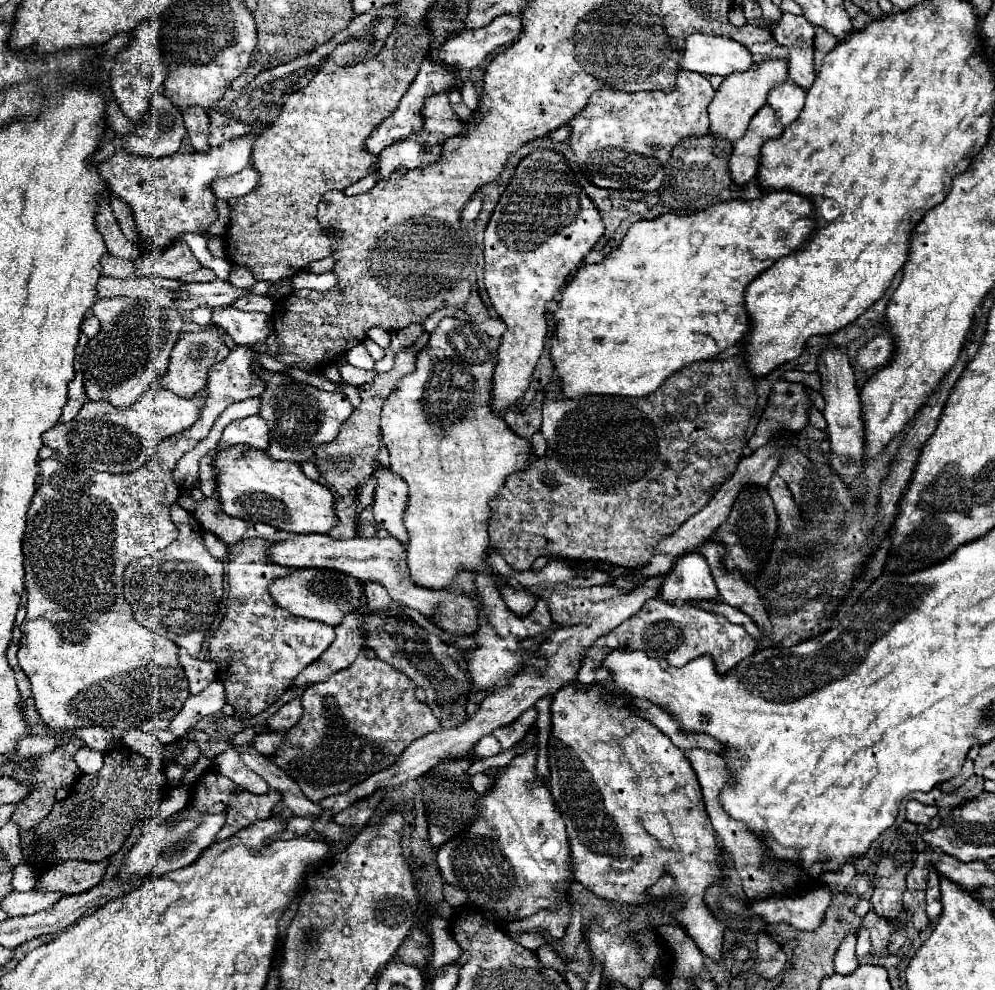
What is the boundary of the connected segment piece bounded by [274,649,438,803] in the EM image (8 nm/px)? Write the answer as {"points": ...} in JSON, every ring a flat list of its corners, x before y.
{"points":[[362,649,354,665,334,673,334,677,330,677,328,681,310,685,304,691,304,695,300,697,304,707,302,719,294,729,290,729,290,733,286,733,286,739,274,751,274,763,282,771,286,771,300,785,302,793,314,803,320,803,324,797,354,787,366,777,394,765,412,741,438,729,438,719,432,715,426,703,416,701,414,691,414,681,406,681,402,673,394,671,394,667,386,665,380,659,368,659]]}

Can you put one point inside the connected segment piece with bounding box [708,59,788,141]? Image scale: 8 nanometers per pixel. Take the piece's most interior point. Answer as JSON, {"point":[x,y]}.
{"point":[742,94]}

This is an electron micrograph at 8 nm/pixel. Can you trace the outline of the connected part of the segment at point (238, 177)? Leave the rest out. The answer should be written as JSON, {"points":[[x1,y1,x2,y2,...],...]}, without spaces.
{"points":[[246,167,238,171,236,175,230,177,220,177,210,183,210,191,218,199,228,199,228,197,242,197,258,187,258,171,252,167]]}

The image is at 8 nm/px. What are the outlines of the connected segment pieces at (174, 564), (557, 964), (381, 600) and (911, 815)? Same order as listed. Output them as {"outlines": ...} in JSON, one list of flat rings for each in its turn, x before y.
{"outlines":[[[200,533,190,535,192,541,180,543,174,541,166,549,152,553,148,557,132,561,124,571,124,599,130,603,134,611,134,619,148,627,152,633,158,633,170,641,174,641,178,647,186,649,188,655,198,657,202,651,202,641,214,621,214,615,218,613,218,605,222,599,222,575,224,575,224,563,214,559,202,545]],[[544,943,544,945,540,945,538,949,536,949,536,955,538,955,538,959,542,961,542,965,548,965,548,967,554,967,554,969,558,969,560,973,564,973,564,965,562,965,562,961,560,961,560,957,558,957,558,953,548,945,548,943]],[[366,581,364,589,366,589,366,597,368,597,372,609,384,609,386,605,392,603,392,599,390,599,388,591,384,589,384,585,380,585,376,581]],[[908,801,906,805,906,819,910,823,924,823,928,825,932,817,938,815,938,807,930,807,930,805,922,805,918,801]]]}

